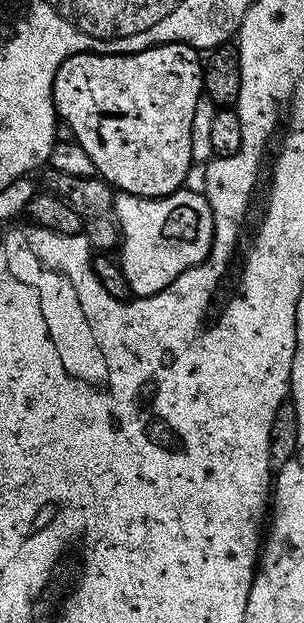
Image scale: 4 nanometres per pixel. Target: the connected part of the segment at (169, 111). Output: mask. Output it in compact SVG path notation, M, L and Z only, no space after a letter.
M183 41L154 45L139 53L74 53L56 71L52 105L57 116L72 127L74 140L88 151L95 174L107 185L134 196L167 197L187 184L186 176L194 161L192 115L196 115L196 103L204 96L203 68L199 50Z

